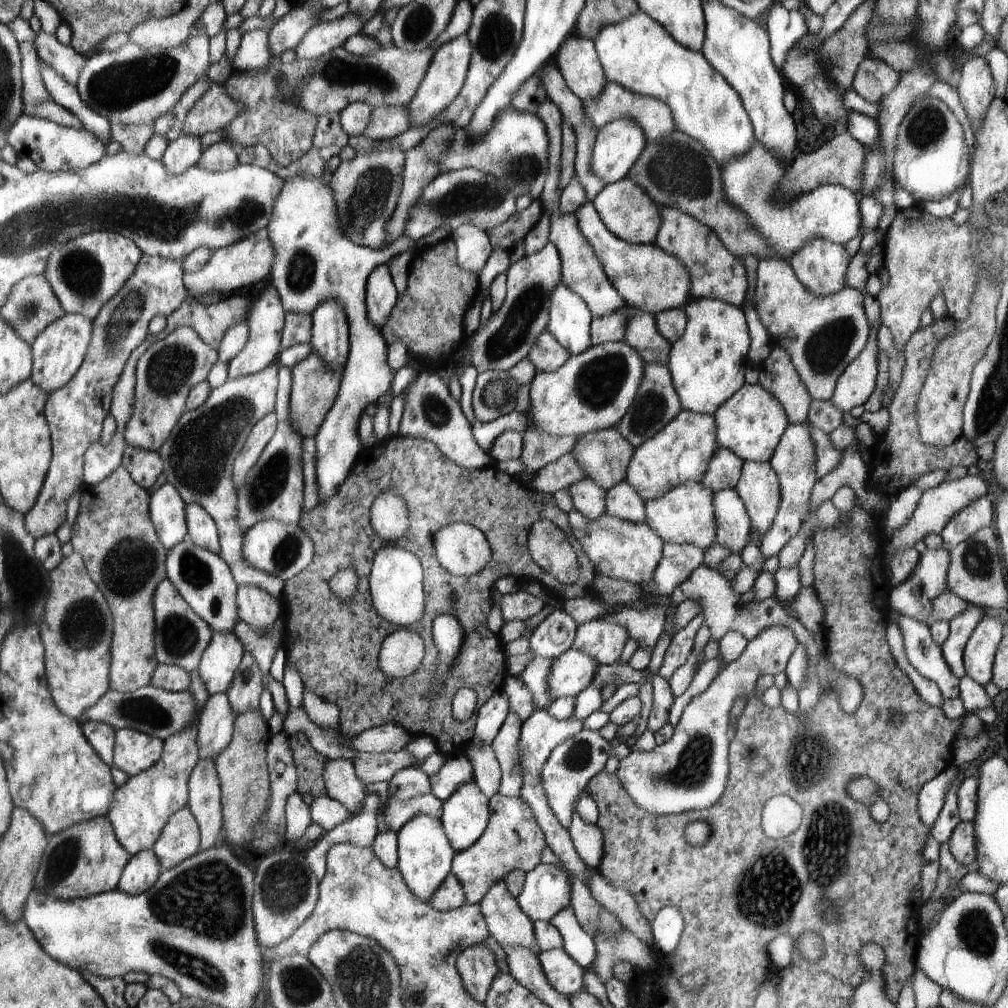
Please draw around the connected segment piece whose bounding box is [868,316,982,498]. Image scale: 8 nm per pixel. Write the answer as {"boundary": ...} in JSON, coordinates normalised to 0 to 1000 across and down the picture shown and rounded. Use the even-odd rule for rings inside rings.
{"boundary":[[[940,313],[927,318],[922,324],[917,325],[917,327],[910,325],[902,329],[900,340],[896,345],[898,362],[895,376],[881,405],[883,425],[881,425],[881,429],[871,430],[870,438],[867,438],[862,446],[865,454],[861,461],[863,466],[861,478],[875,492],[882,494],[885,491],[891,490],[894,486],[907,483],[908,477],[913,472],[928,465],[937,464],[940,466],[946,463],[956,463],[959,465],[962,462],[971,460],[970,455],[974,450],[956,433],[952,433],[942,442],[928,443],[917,440],[912,432],[911,417],[909,417],[909,407],[907,407],[909,405],[909,397],[911,397],[913,387],[917,383],[921,366],[925,361],[925,355],[927,355],[929,343],[933,343],[933,339],[937,335],[940,335],[944,329],[946,329],[946,318]]]}

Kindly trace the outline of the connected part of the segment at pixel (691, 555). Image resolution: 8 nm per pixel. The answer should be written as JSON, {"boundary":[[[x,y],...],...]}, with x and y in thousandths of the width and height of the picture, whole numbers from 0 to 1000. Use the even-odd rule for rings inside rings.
{"boundary":[[[659,540],[657,554],[649,565],[651,588],[665,591],[684,569],[696,561],[698,547],[687,540]]]}

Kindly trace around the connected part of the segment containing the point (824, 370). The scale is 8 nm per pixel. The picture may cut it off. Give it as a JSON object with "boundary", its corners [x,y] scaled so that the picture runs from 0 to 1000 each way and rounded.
{"boundary":[[[755,257],[751,265],[748,288],[748,306],[756,323],[762,328],[764,339],[782,349],[786,361],[796,376],[807,397],[822,398],[827,391],[833,371],[857,347],[863,333],[863,323],[857,309],[857,293],[849,286],[839,284],[827,294],[810,294],[802,290],[788,272],[782,259],[778,257]]]}

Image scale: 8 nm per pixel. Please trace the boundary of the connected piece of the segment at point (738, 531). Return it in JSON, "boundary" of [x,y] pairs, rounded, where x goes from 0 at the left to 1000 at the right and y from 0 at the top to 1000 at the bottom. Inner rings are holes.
{"boundary":[[[720,484],[720,486],[712,486],[708,489],[708,512],[710,512],[710,534],[709,536],[722,544],[726,551],[734,552],[736,546],[743,541],[742,532],[746,529],[744,514],[740,508],[740,502],[736,498],[736,494],[732,492],[732,488],[728,484]]]}

